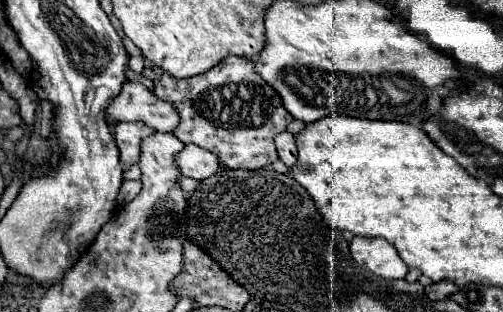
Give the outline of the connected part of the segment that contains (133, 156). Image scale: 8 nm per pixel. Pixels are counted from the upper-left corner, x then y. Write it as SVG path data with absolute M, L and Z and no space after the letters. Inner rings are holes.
M119 122L115 126L115 140L117 140L117 148L121 152L121 162L125 166L139 162L141 140L145 136L149 136L151 132L155 132L155 130L145 124L139 124L139 122Z

